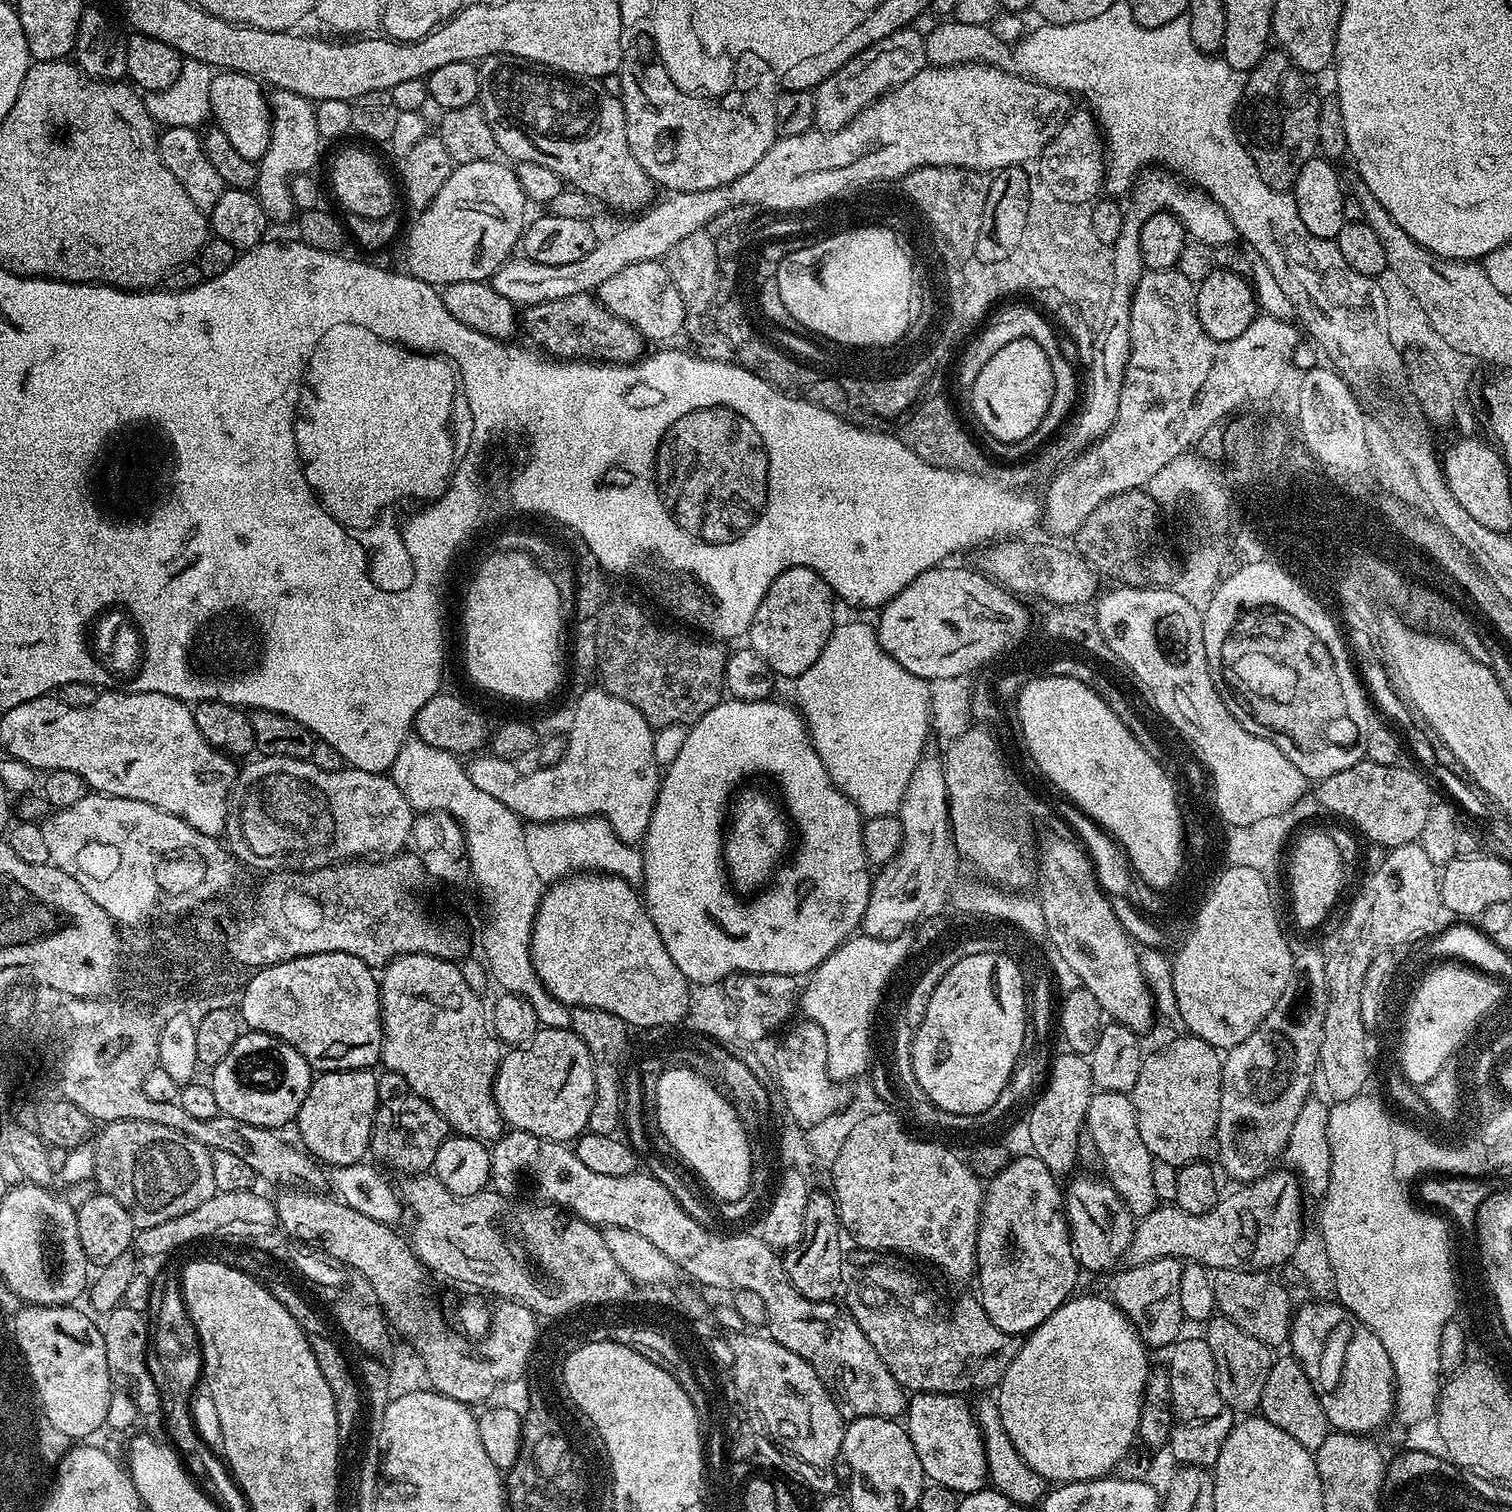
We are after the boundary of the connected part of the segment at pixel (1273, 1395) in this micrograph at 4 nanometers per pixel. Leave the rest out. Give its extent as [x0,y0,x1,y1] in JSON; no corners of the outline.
[1259,1354,1330,1450]

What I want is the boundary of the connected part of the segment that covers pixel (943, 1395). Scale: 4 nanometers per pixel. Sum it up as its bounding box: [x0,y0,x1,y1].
[906,1392,988,1494]

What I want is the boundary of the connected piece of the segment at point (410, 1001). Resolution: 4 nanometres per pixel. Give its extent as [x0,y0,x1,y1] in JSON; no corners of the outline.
[378,954,506,1142]

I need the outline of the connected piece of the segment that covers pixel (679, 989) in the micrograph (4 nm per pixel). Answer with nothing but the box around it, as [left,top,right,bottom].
[532,872,690,1030]

